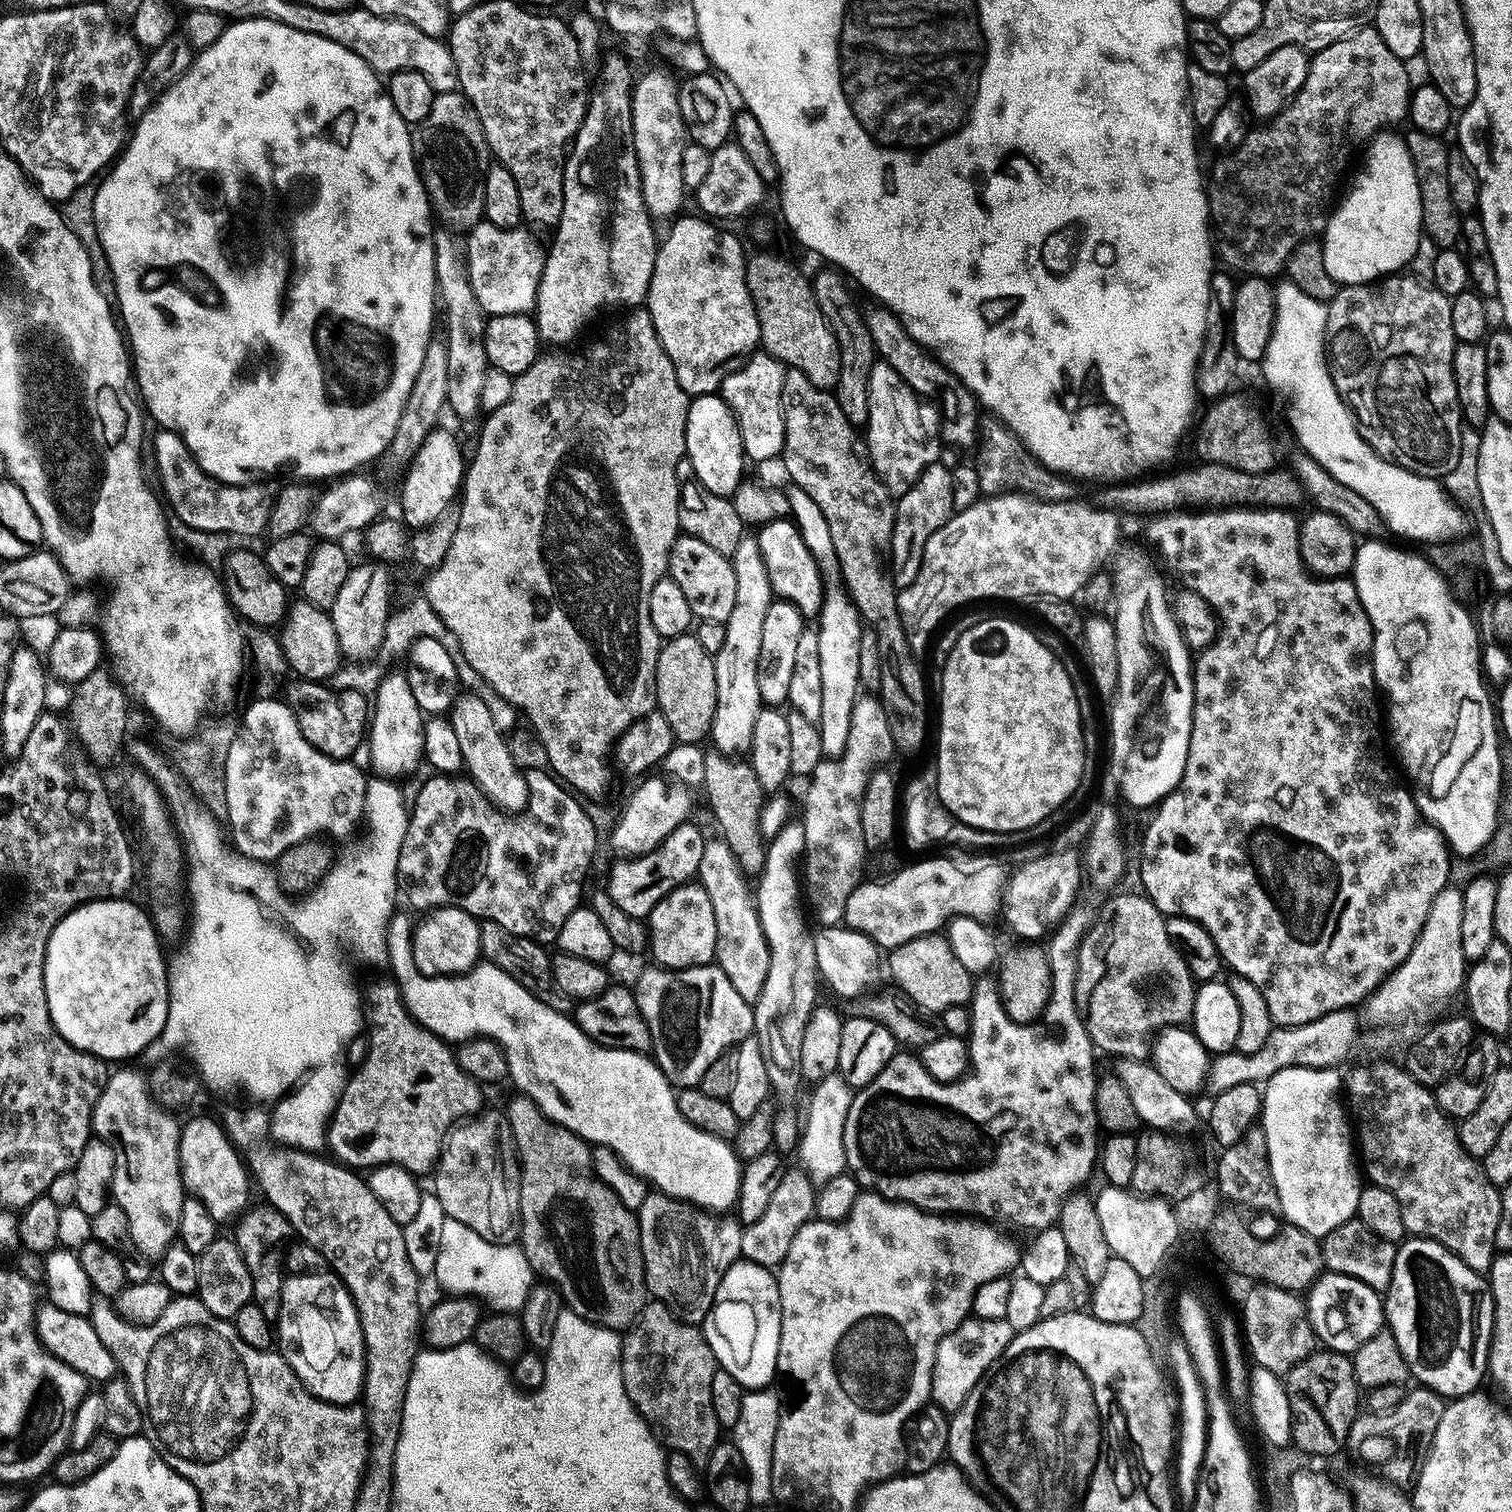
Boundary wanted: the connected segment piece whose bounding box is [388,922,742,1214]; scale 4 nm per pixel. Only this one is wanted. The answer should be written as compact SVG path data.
M393 922L388 926L388 954L391 975L400 988L400 998L408 1013L426 1030L445 1042L470 1040L485 1036L504 1049L508 1063L508 1080L516 1083L523 1095L530 1097L543 1116L561 1124L576 1136L581 1136L589 1145L601 1144L610 1150L631 1172L641 1180L650 1182L657 1192L675 1196L714 1214L731 1209L739 1198L742 1161L729 1141L714 1134L698 1130L678 1110L676 1092L664 1073L645 1053L632 1052L628 1048L607 1048L588 1039L576 1025L571 1015L550 1010L546 1002L538 1002L526 986L518 986L510 974L498 970L498 966L477 962L459 976L427 976L414 966L409 925Z

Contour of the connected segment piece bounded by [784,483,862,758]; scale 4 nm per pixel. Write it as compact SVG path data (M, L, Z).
M789 483L784 488L784 493L786 498L790 498L791 519L801 532L802 540L805 542L806 548L810 550L810 554L813 555L814 562L817 564L823 580L823 600L818 615L818 627L816 628L818 634L818 659L822 666L822 714L818 721L818 727L821 734L823 755L828 758L835 758L844 751L846 746L846 734L850 732L850 714L854 710L854 702L862 688L860 675L858 674L858 642L862 631L862 621L860 611L852 605L852 600L845 592L840 579L838 554L834 554L834 542L830 538L830 526L826 526L826 517L822 515L822 510L818 510L814 498L810 498L810 494L806 494L806 490L802 490L797 484Z

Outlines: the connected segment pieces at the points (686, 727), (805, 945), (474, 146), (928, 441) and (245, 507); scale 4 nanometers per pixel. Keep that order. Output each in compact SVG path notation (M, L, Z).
M694 634L665 639L656 663L656 708L670 722L673 741L697 744L712 734L712 719L716 709L714 657L698 642Z
M792 824L792 828L783 825L776 836L767 841L764 853L764 869L760 872L758 883L754 888L754 903L764 937L770 950L770 970L766 974L766 982L762 986L762 994L756 999L754 1011L756 1013L755 1035L759 1037L763 1053L767 1057L771 1095L774 1097L775 1112L772 1118L772 1142L775 1151L780 1154L795 1153L800 1142L802 1131L801 1117L796 1117L796 1091L802 1085L800 1075L800 1051L802 1050L802 1030L806 1030L806 1022L812 1009L817 1007L816 982L818 983L818 969L816 967L813 933L808 930L804 921L802 904L802 880L798 875L798 861L803 857L804 849L800 847L800 828Z
M459 90L438 92L430 106L430 114L426 114L426 118L422 118L422 122L411 129L411 134L412 153L416 156L420 180L424 184L435 219L439 223L441 220L440 224L453 233L467 233L474 225L484 220L484 176L488 173L490 163L486 134L482 130L478 114L472 108L472 103Z
M877 362L870 374L870 414L866 425L868 459L876 477L886 486L893 498L898 498L918 482L926 466L937 463L942 456L942 444L924 425L920 417L920 404L917 393L906 386L904 379L883 362Z
M160 430L155 441L157 454L158 480L164 483L163 495L168 495L167 503L172 503L171 511L178 519L186 522L186 525L197 528L200 531L222 531L237 536L256 536L263 533L268 526L270 510L272 509L273 497L268 496L268 492L263 488L263 483L249 482L247 484L224 484L221 480L216 480L210 474L202 471L198 462L190 454L190 450L182 442L182 438L177 432Z

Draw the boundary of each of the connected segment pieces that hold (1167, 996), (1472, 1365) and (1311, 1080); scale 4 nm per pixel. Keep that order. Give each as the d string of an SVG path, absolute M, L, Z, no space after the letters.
M1139 891L1136 892L1124 892L1121 896L1110 897L1101 906L1100 913L1095 913L1094 919L1091 921L1091 927L1081 938L1076 958L1076 1004L1077 1010L1083 1015L1089 1038L1101 1053L1102 1051L1109 1052L1112 1058L1147 1061L1150 1056L1150 1041L1155 1037L1159 1029L1184 1026L1191 1021L1197 985L1193 981L1192 972L1188 969L1188 964L1184 961L1184 956L1178 951L1176 944L1172 941L1170 934L1166 930L1166 917L1164 913L1160 912L1158 906L1154 906L1154 902L1149 900L1147 896L1141 894Z
M1423 1238L1405 1239L1396 1250L1396 1257L1394 1258L1394 1274L1392 1275L1392 1281L1388 1287L1388 1291L1383 1297L1383 1306L1384 1315L1386 1317L1386 1326L1388 1329L1390 1329L1390 1331L1392 1331L1394 1338L1398 1338L1398 1350L1402 1350L1402 1358L1406 1358L1406 1362L1408 1363L1408 1371L1413 1377L1417 1376L1417 1378L1420 1379L1417 1381L1419 1381L1423 1387L1431 1388L1432 1391L1437 1392L1437 1394L1445 1398L1459 1398L1461 1396L1468 1396L1481 1387L1480 1383L1483 1382L1484 1376L1486 1380L1486 1373L1488 1372L1488 1351L1492 1348L1492 1331L1494 1330L1494 1298L1492 1297L1492 1285L1483 1275L1481 1275L1481 1273L1470 1270L1470 1266L1466 1266L1466 1262L1462 1262L1462 1258L1458 1258L1449 1248L1442 1246L1438 1242L1434 1242L1433 1240L1425 1240Z
M1287 1068L1278 1070L1278 1074L1274 1074L1262 1088L1262 1127L1281 1215L1291 1227L1305 1230L1319 1240L1356 1216L1358 1198L1364 1187L1362 1172L1354 1155L1350 1120L1342 1103L1342 1076L1338 1073L1336 1068Z

